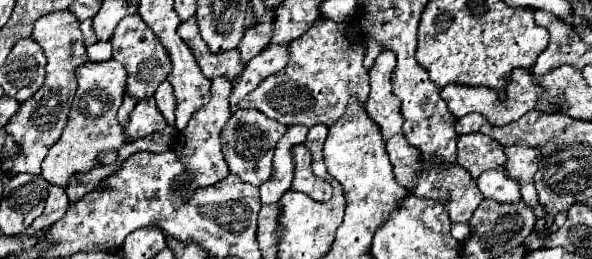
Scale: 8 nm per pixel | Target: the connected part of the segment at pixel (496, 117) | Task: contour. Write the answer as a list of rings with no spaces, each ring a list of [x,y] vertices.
[[[517,68],[511,74],[511,82],[505,88],[505,100],[499,98],[497,90],[489,90],[489,86],[459,86],[459,84],[449,84],[445,88],[441,88],[441,98],[447,102],[449,110],[453,112],[455,118],[463,118],[471,112],[483,114],[491,126],[505,126],[517,118],[521,118],[523,114],[527,114],[529,110],[535,108],[537,98],[541,96],[541,86],[535,82],[533,74],[525,68]]]

